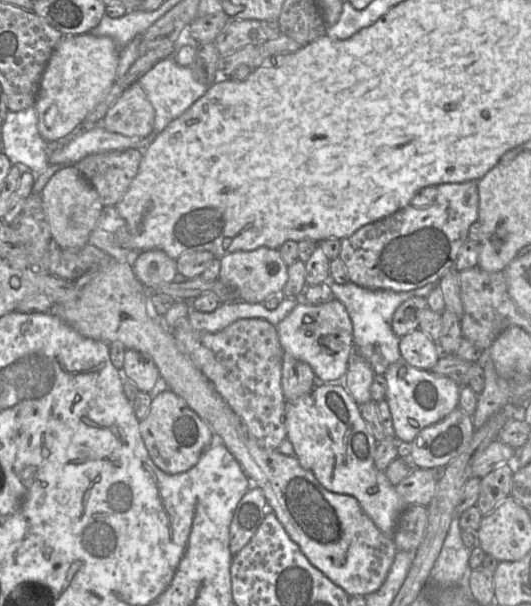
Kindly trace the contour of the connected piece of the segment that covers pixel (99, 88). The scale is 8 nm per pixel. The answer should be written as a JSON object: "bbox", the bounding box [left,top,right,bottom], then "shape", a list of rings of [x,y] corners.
{"bbox":[35,33,119,142],"shape":[[[92,33],[64,36],[53,50],[42,75],[35,101],[38,131],[43,139],[54,142],[72,132],[102,100],[116,79],[119,50],[111,37]]]}

